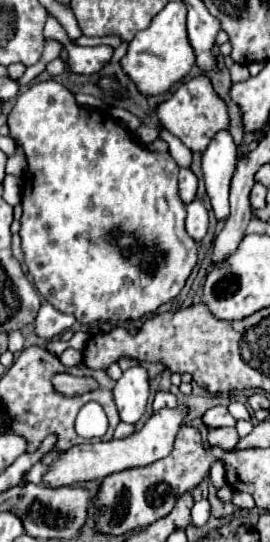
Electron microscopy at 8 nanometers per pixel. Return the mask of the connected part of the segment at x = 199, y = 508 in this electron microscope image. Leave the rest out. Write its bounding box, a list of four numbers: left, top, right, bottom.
[191,499,211,525]

